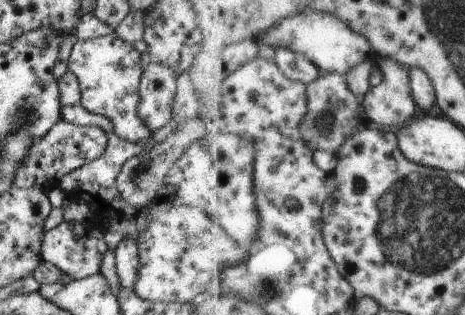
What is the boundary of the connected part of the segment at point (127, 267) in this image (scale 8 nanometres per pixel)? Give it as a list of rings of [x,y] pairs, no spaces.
[[[123,240],[117,245],[115,266],[121,287],[135,293],[139,272],[139,249],[134,240]]]

